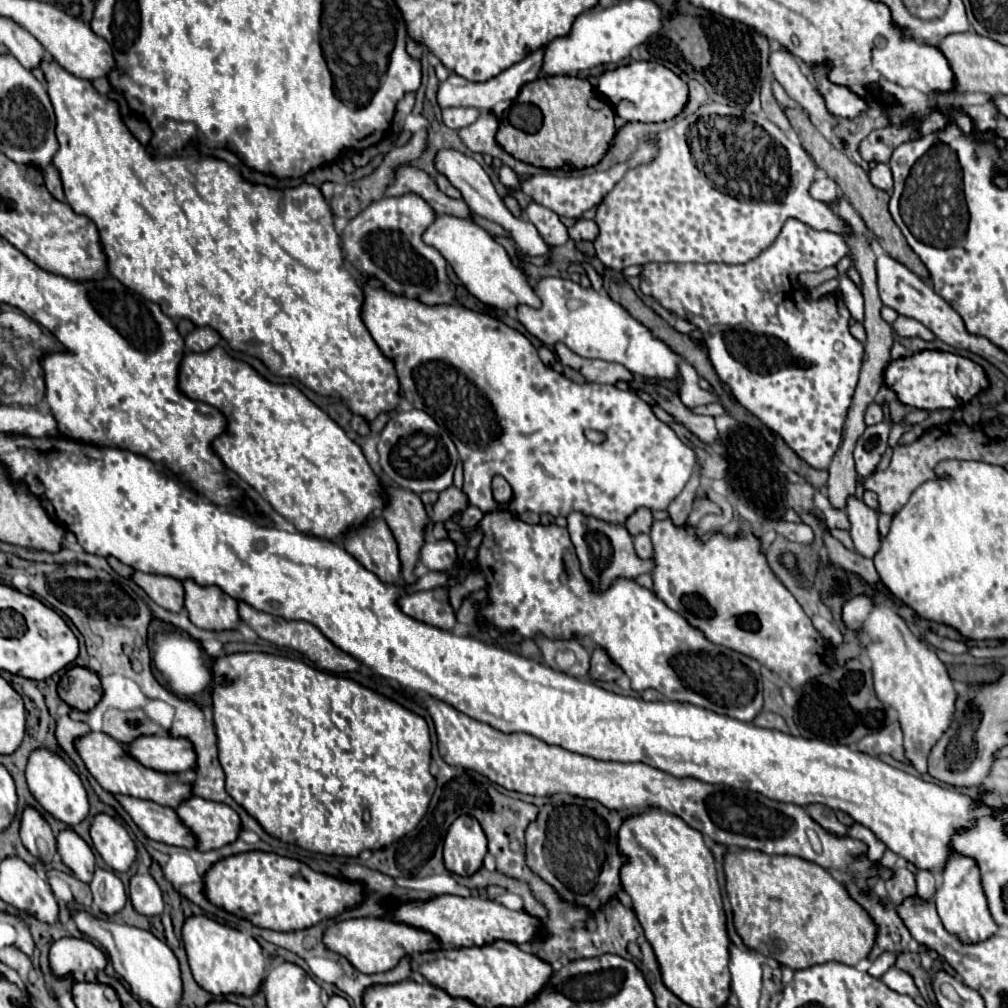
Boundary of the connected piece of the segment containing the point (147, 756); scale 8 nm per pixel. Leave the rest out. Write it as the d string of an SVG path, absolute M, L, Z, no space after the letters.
M140 737L136 743L130 743L130 755L146 767L164 773L182 773L196 769L194 745L188 739L178 737Z

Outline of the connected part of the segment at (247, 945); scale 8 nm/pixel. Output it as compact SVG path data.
M192 915L184 921L182 927L182 941L188 953L188 963L196 983L212 995L254 995L264 979L266 957L262 955L262 947L258 941L242 933L238 929L220 925L204 915Z

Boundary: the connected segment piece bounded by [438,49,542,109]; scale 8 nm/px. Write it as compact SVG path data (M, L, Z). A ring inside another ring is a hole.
M542 49L534 51L532 55L528 55L526 59L522 59L520 63L514 63L512 67L508 67L506 71L502 71L500 75L484 81L484 83L472 83L456 73L450 73L450 77L446 81L440 83L438 87L438 105L440 109L446 109L446 107L474 107L474 109L492 109L496 103L500 101L514 101L520 93L520 89L538 79L540 75L540 63L542 63Z

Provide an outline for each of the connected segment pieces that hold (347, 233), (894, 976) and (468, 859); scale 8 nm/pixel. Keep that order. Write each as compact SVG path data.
M418 195L384 197L366 207L344 229L346 261L358 271L360 279L374 275L396 295L418 299L426 305L450 303L454 285L446 275L446 261L434 247L422 241L422 233L434 217L436 213Z
M890 967L884 975L882 975L882 981L896 993L902 993L902 995L910 995L910 997L916 997L918 995L918 989L914 985L914 979L910 973L906 971L900 971L896 967Z
M460 815L448 829L444 841L446 869L458 875L472 875L482 867L486 855L486 833L472 815Z

